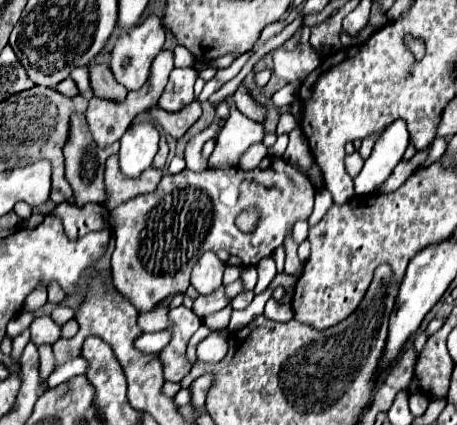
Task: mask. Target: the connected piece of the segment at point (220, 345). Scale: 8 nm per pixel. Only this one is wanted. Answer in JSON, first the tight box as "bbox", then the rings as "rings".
{"bbox":[197,335,227,363],"rings":[[[209,335],[197,345],[197,357],[205,363],[217,363],[227,353],[227,335]]]}

